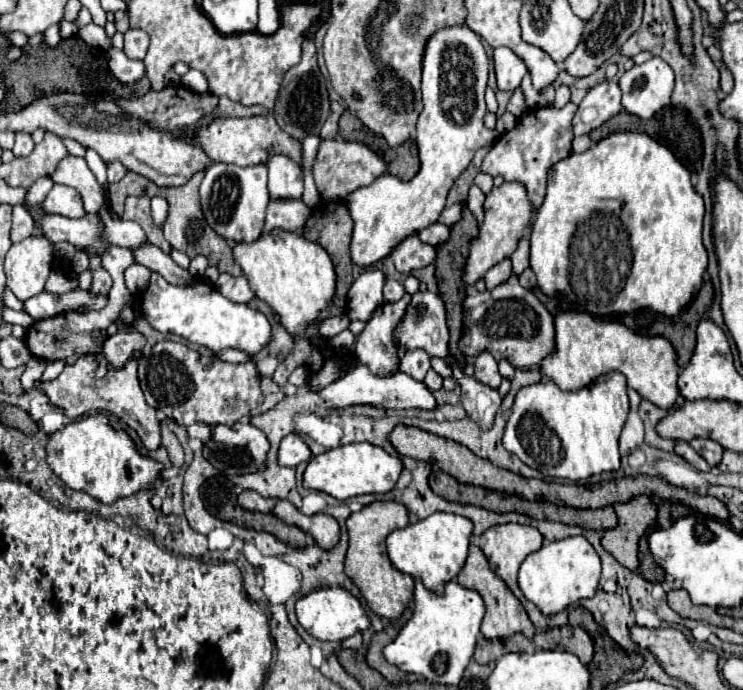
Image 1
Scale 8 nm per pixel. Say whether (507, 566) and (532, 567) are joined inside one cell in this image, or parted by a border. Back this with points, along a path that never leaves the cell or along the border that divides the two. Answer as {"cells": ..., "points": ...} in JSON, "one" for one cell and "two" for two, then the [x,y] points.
{"cells":"two","points":[[544,542],[541,549],[538,549],[535,553],[530,553],[524,559],[519,568],[517,580],[524,597],[536,605],[544,617],[549,618]]}

